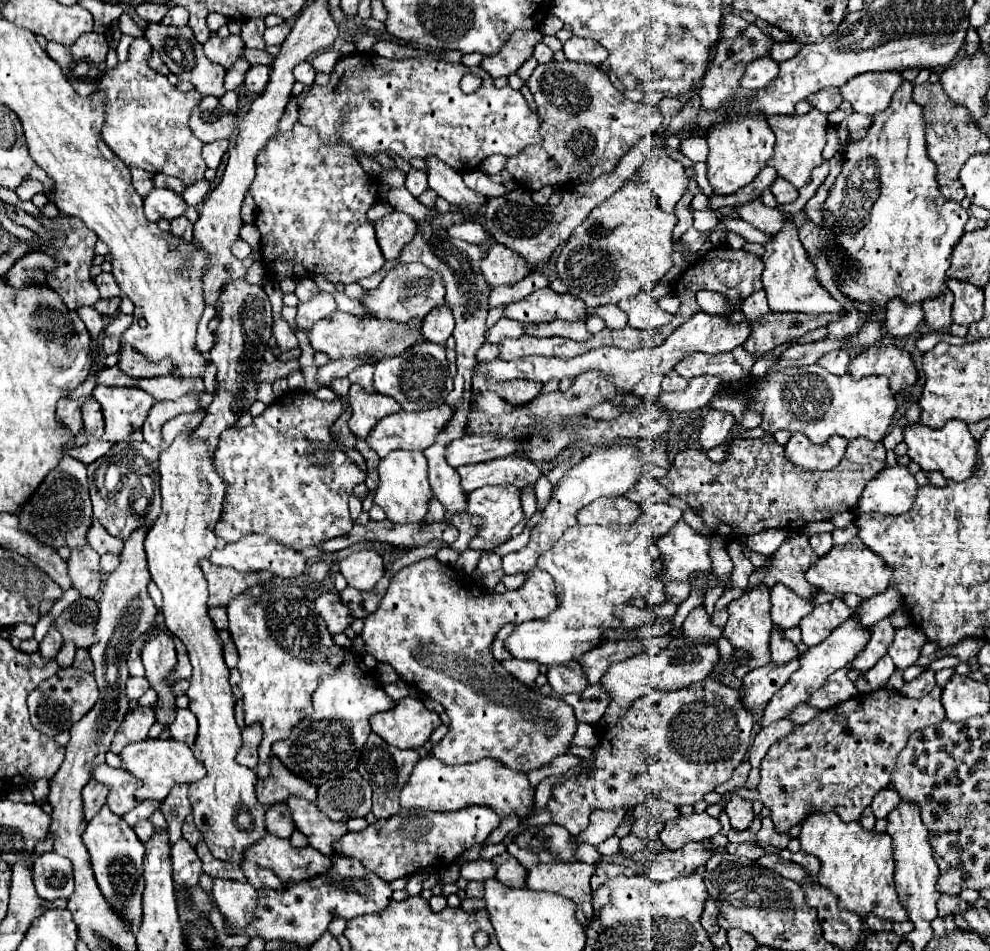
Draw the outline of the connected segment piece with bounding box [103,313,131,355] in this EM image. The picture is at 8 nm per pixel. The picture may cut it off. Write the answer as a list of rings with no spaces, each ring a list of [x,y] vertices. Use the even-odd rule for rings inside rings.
[[[119,313],[119,315],[107,325],[107,329],[105,329],[105,333],[103,333],[103,349],[105,349],[107,355],[119,353],[119,349],[121,349],[121,335],[123,335],[123,331],[125,331],[129,325],[131,325],[131,315],[123,315],[123,313]]]

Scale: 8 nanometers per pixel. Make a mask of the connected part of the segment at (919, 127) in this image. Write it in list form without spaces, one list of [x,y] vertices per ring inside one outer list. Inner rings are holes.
[[[903,81],[903,85],[899,87],[899,93],[895,93],[891,105],[873,117],[873,125],[871,129],[867,131],[865,139],[863,141],[857,141],[853,145],[847,147],[847,151],[843,153],[843,169],[841,169],[841,175],[837,177],[837,183],[835,187],[831,189],[827,201],[823,203],[823,211],[833,215],[835,217],[835,223],[833,223],[833,233],[829,235],[829,239],[825,241],[825,247],[827,249],[833,249],[833,251],[839,251],[849,263],[851,267],[843,267],[841,271],[837,271],[837,277],[835,277],[835,285],[841,289],[841,293],[845,297],[849,297],[851,301],[857,301],[857,303],[869,303],[873,309],[883,309],[891,299],[899,297],[905,305],[913,305],[913,303],[923,303],[925,299],[935,299],[935,297],[941,297],[947,293],[947,285],[945,285],[945,271],[949,269],[951,265],[951,249],[955,247],[955,243],[959,241],[959,237],[963,235],[963,227],[969,219],[967,211],[961,207],[961,203],[957,201],[947,201],[941,193],[939,193],[939,187],[937,187],[937,181],[935,181],[935,165],[933,161],[927,157],[927,149],[925,149],[925,131],[923,131],[923,109],[919,109],[919,105],[915,105],[915,101],[911,99],[911,91],[913,91],[913,85],[909,81]]]

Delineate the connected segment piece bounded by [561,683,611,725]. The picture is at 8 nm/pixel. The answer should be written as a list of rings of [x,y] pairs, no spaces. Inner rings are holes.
[[[595,683],[595,685],[589,685],[583,695],[571,695],[571,697],[561,697],[565,701],[577,701],[573,707],[575,707],[575,715],[581,723],[591,723],[595,725],[609,707],[611,703],[611,697],[609,693],[601,687],[601,683]]]

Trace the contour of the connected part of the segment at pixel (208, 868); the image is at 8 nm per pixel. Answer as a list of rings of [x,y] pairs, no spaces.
[[[199,841],[199,845],[195,849],[197,849],[197,855],[199,855],[201,863],[203,863],[203,871],[209,877],[215,877],[215,879],[231,879],[231,881],[245,881],[245,875],[243,875],[241,867],[239,865],[227,865],[223,861],[215,859],[209,853],[205,841]]]

